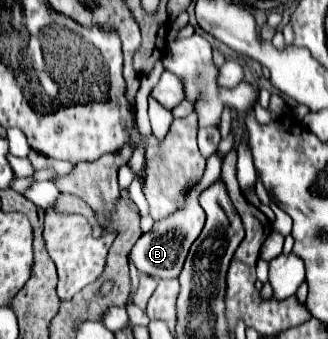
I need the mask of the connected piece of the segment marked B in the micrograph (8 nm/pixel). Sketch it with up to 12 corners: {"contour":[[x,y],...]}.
{"contour":[[208,159],[184,205],[130,249],[142,275],[176,279],[204,227],[200,193],[220,177]]}

